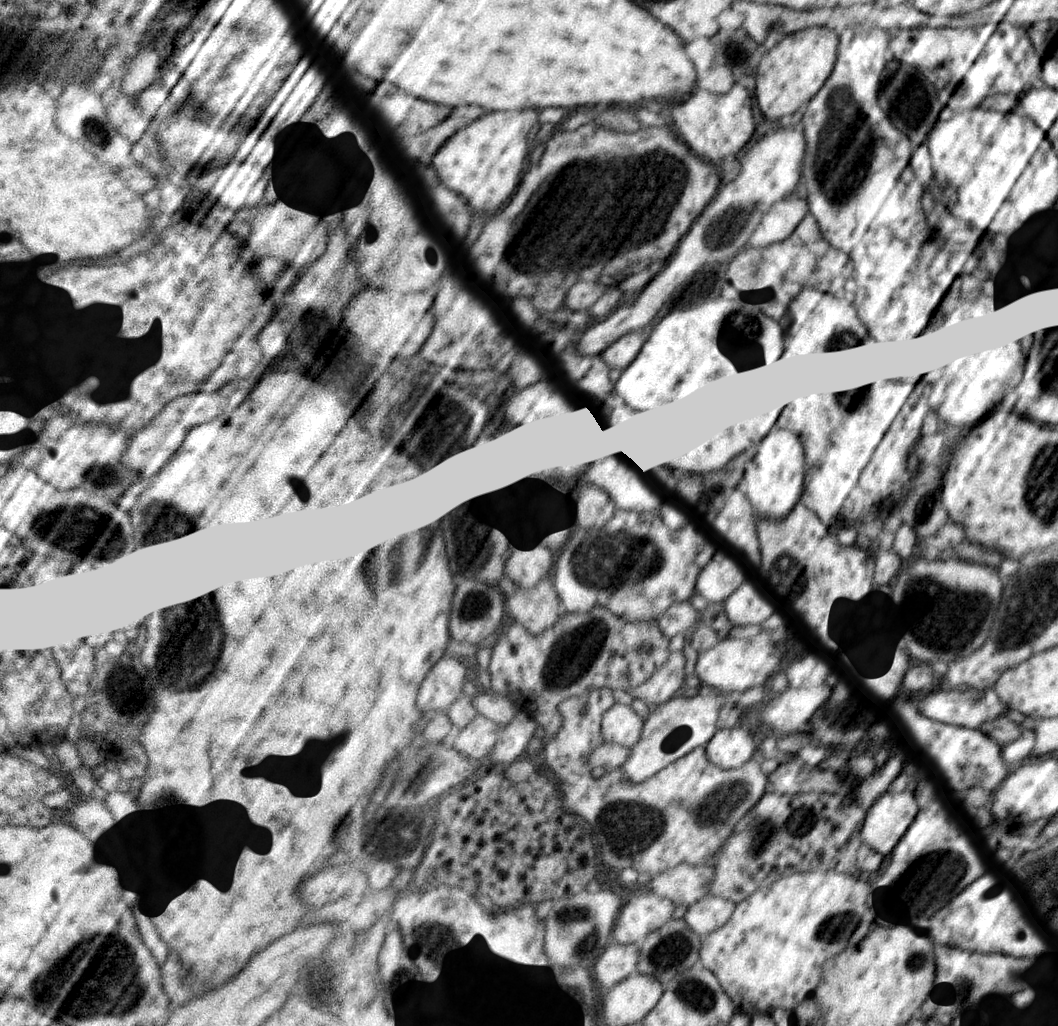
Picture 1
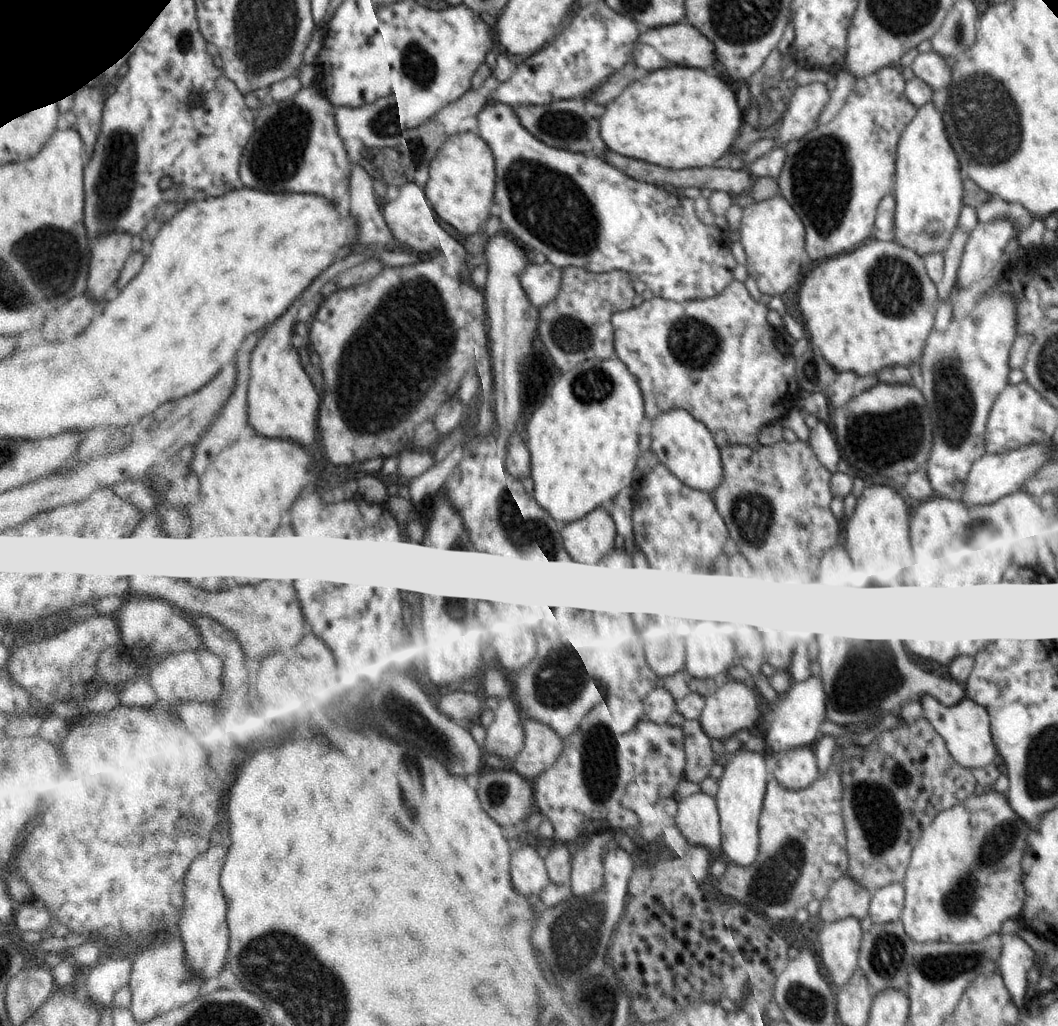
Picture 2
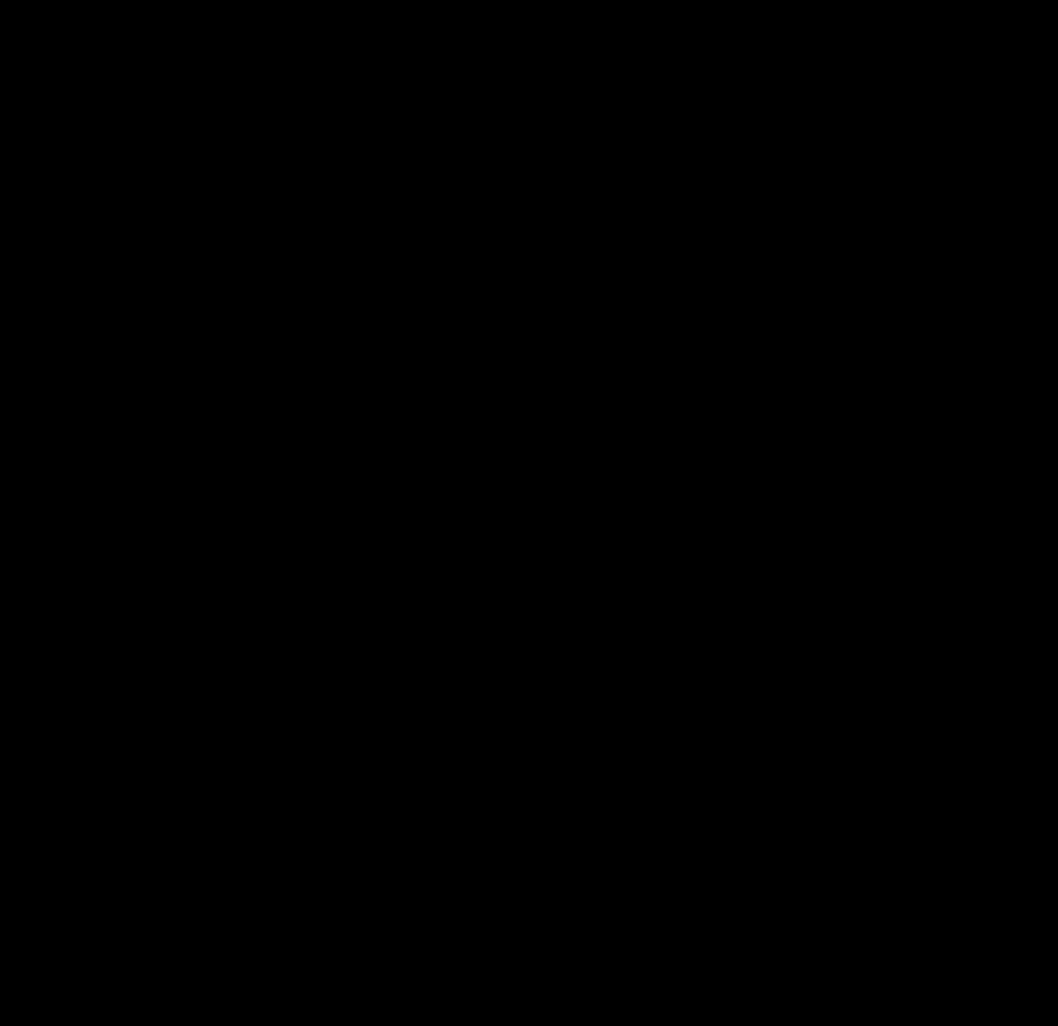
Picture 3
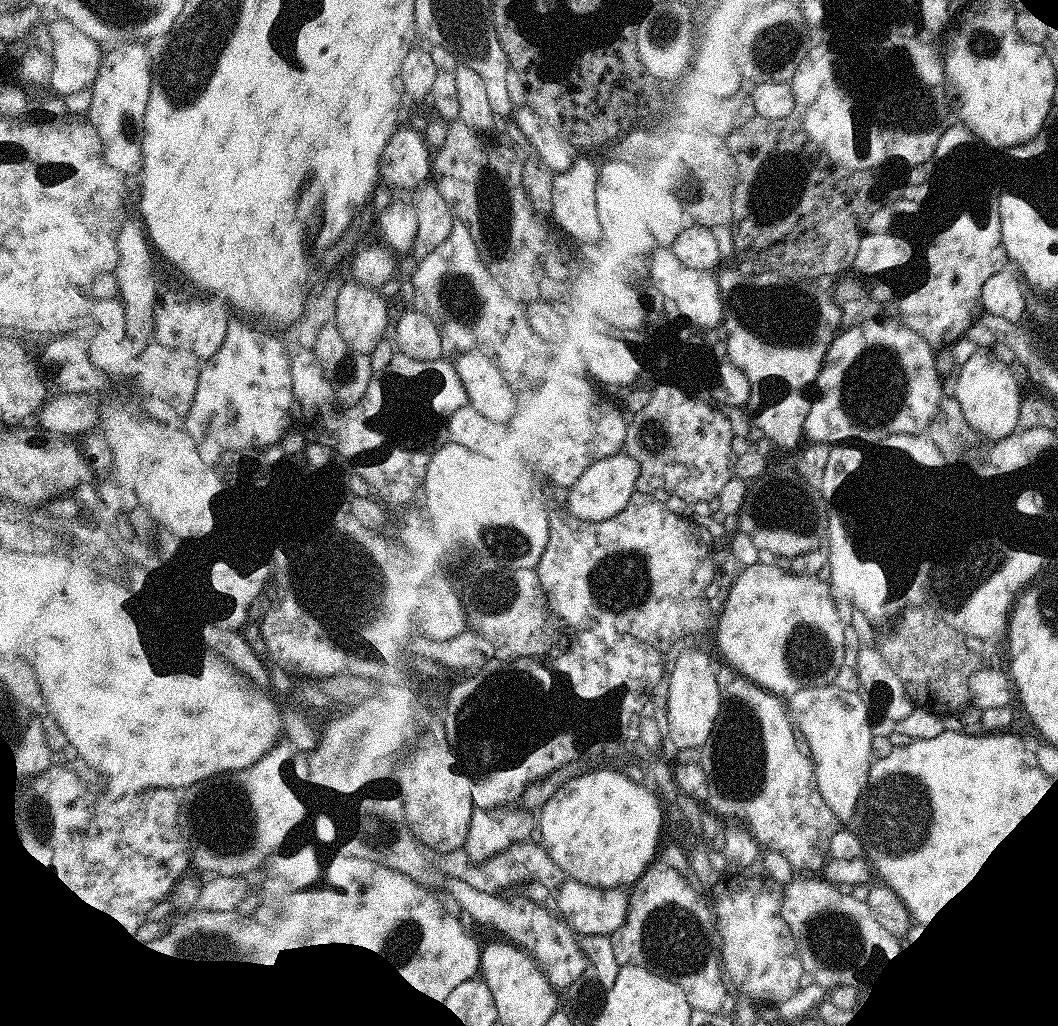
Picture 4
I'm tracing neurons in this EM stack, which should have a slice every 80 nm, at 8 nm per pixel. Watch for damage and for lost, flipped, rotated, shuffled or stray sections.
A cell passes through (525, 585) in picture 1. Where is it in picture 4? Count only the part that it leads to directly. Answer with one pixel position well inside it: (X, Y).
(399, 225)

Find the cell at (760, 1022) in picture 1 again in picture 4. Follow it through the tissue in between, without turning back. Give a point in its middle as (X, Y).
(934, 2)

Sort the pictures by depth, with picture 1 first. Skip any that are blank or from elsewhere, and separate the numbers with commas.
1, 2, 4

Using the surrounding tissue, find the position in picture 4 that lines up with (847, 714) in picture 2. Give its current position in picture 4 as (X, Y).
(760, 294)

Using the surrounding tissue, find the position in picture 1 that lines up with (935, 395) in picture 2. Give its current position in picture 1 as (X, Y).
(1002, 605)

